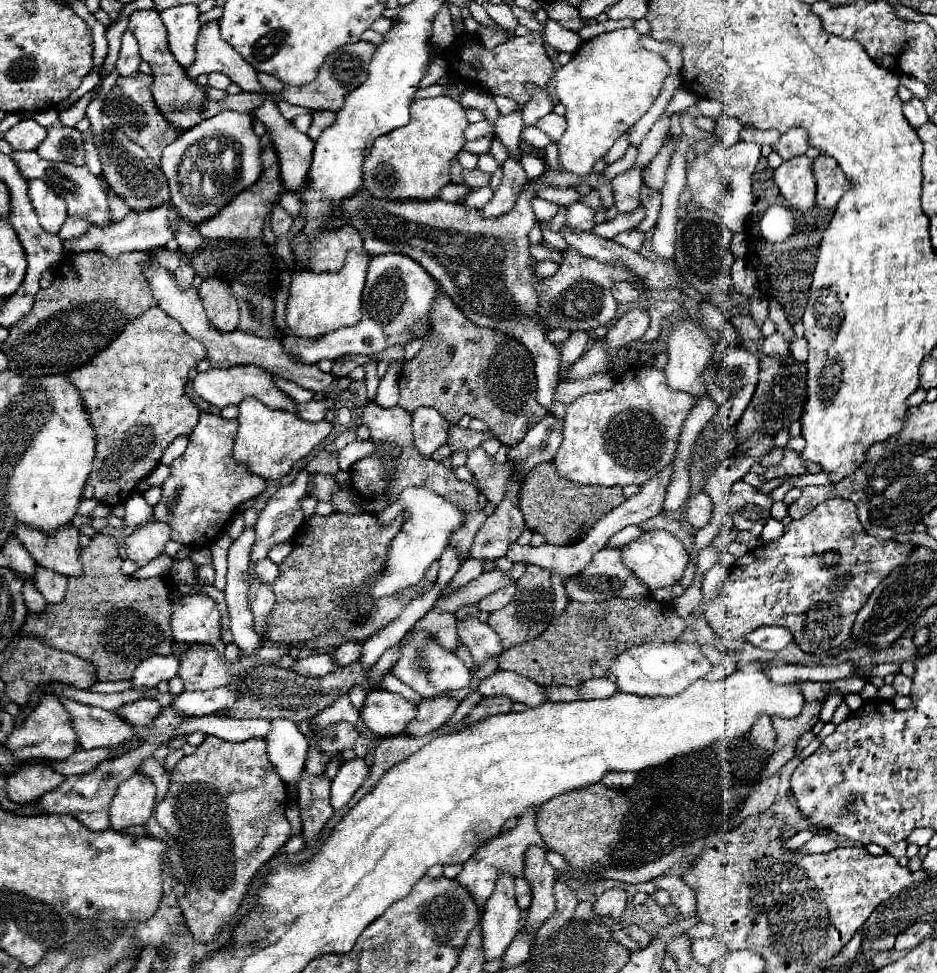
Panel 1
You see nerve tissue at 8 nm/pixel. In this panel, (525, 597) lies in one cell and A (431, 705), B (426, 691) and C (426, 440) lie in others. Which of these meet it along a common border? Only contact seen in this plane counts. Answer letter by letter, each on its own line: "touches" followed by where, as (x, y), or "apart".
A: apart
B: apart
C: apart

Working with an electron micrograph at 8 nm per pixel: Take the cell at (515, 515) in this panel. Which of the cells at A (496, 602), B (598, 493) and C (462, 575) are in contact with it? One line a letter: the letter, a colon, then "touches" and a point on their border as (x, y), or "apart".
A: apart
B: touches (518, 503)
C: touches (477, 558)

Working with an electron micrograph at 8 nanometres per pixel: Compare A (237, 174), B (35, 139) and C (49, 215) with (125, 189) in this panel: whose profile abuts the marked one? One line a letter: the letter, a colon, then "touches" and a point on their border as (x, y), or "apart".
A: touches (167, 182)
B: apart
C: apart

